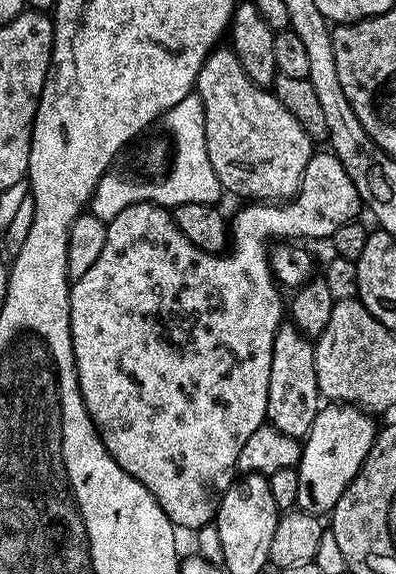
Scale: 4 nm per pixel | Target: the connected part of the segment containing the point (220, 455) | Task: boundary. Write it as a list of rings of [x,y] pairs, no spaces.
[[[329,150],[311,154],[308,165],[304,169],[304,177],[300,181],[298,194],[289,201],[250,201],[232,215],[232,246],[228,253],[221,255],[209,255],[200,249],[196,249],[172,225],[166,227],[158,223],[160,208],[155,203],[137,203],[124,213],[116,213],[116,217],[106,223],[106,236],[104,237],[104,249],[92,269],[84,273],[84,277],[73,280],[70,285],[70,336],[72,337],[72,353],[74,354],[74,368],[78,374],[78,388],[82,394],[82,404],[88,409],[94,428],[102,438],[102,443],[108,449],[108,453],[164,509],[164,513],[170,518],[175,528],[211,526],[218,514],[218,506],[236,478],[236,468],[240,449],[248,442],[248,437],[256,433],[267,422],[266,406],[268,405],[268,373],[272,373],[272,345],[276,341],[278,328],[284,322],[284,295],[270,272],[270,257],[268,248],[272,241],[307,241],[306,239],[329,240],[340,229],[340,225],[351,222],[354,215],[360,211],[360,200],[356,193],[356,185],[352,185],[352,177],[340,165],[338,158]]]

